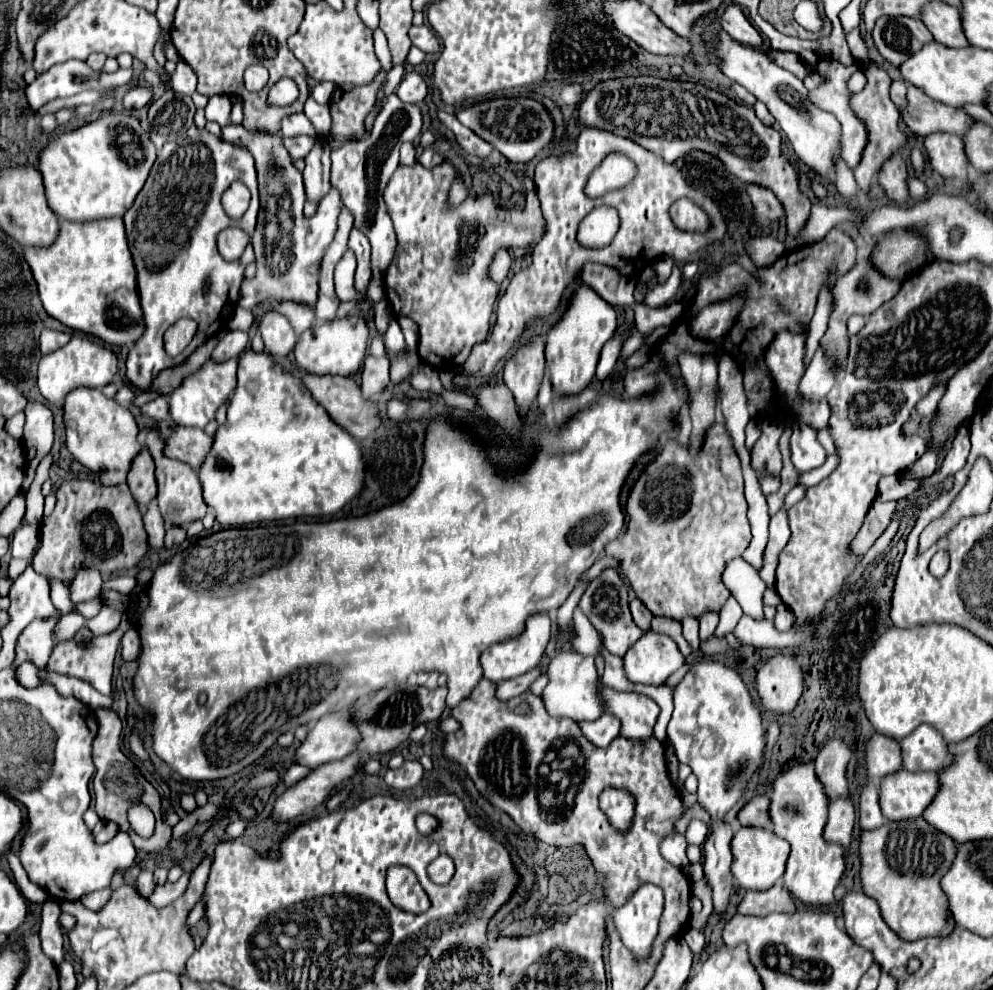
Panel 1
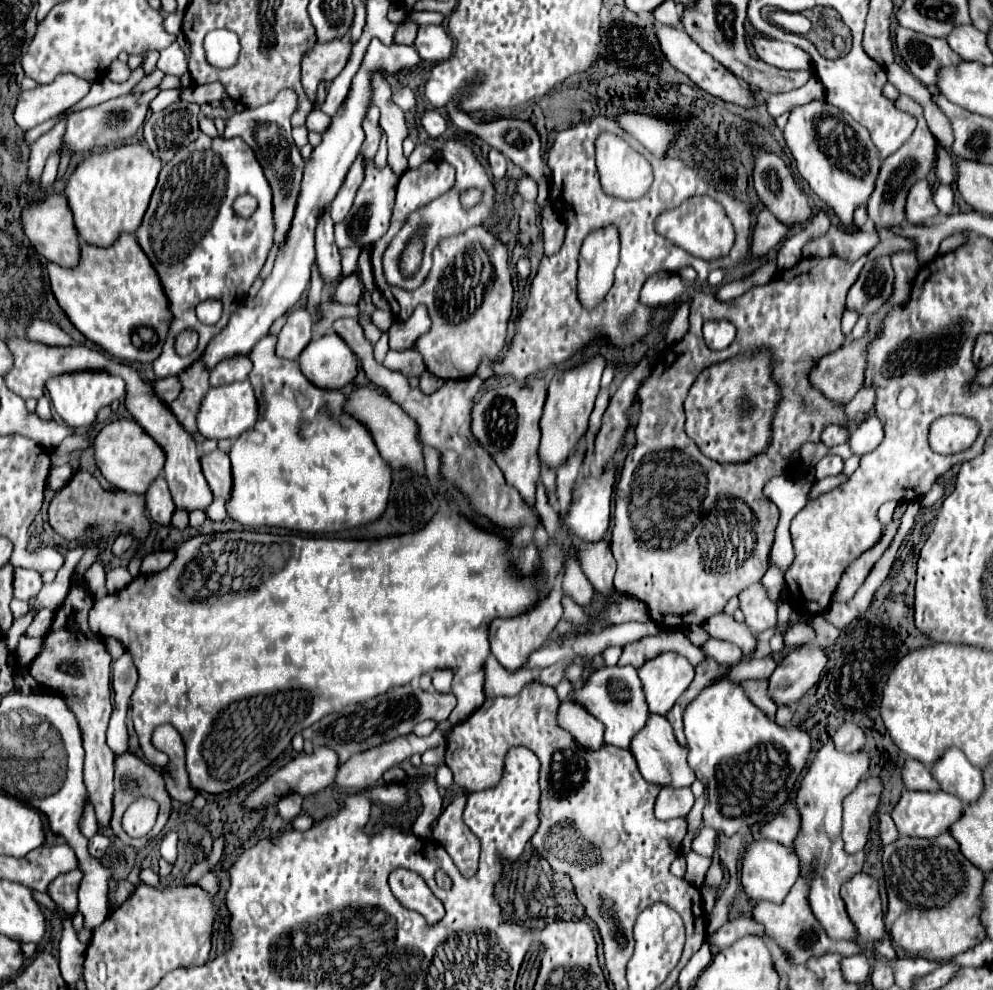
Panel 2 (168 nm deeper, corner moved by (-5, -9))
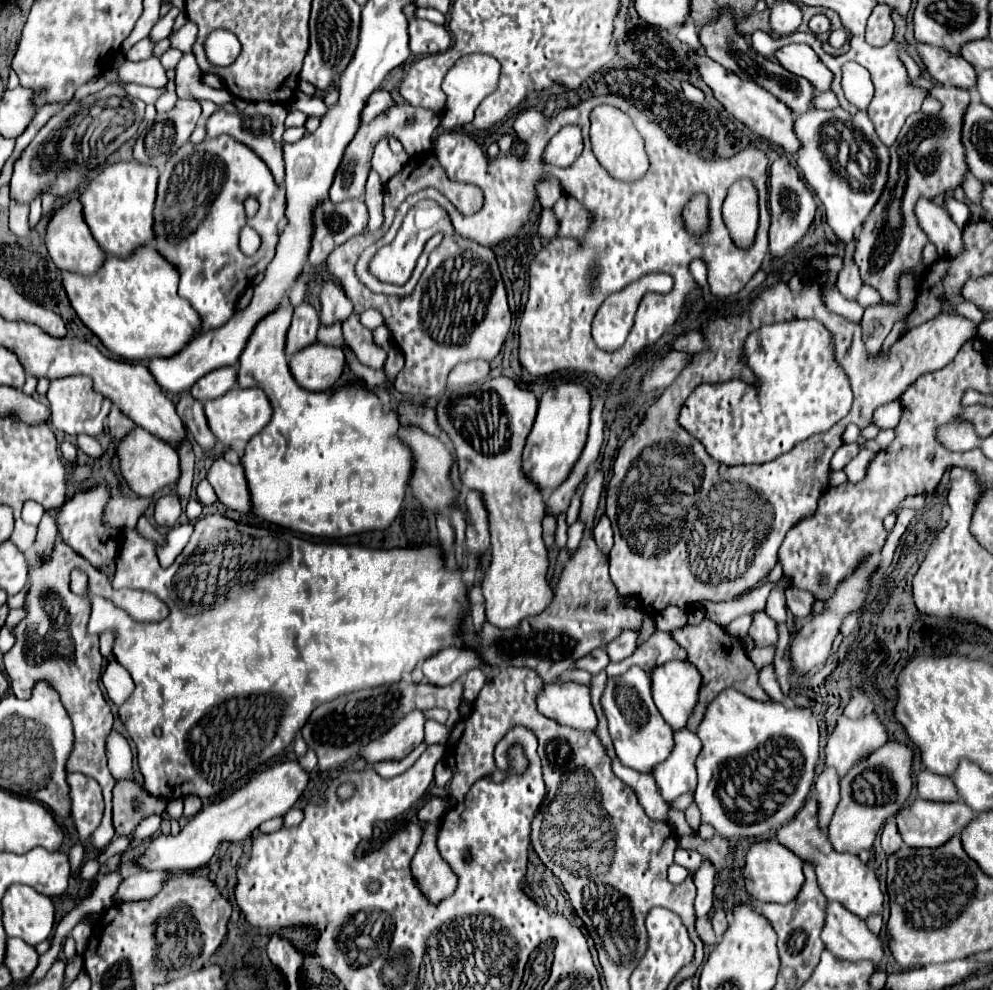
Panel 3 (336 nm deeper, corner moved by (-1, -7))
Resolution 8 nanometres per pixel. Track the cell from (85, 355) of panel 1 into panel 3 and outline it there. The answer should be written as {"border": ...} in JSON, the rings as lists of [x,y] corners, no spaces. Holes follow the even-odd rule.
{"border":[[[73,375],[73,377],[51,381],[47,399],[51,403],[51,413],[53,413],[51,425],[69,435],[77,435],[77,433],[99,435],[103,431],[107,413],[111,409],[111,401],[107,397],[103,397],[99,391],[95,391],[93,381],[89,381],[89,377],[83,377],[83,375]]]}

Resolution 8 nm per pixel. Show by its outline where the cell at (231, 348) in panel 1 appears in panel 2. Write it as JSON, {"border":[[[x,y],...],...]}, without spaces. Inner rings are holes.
{"border":[[[237,357],[237,359],[229,359],[225,363],[219,363],[211,371],[211,387],[245,381],[249,377],[249,371],[251,371],[249,357]]]}

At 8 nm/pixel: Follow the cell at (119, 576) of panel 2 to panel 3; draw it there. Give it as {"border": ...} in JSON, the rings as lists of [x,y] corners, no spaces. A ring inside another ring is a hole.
{"border":[[[57,541],[55,549],[49,553],[49,559],[41,565],[31,567],[31,587],[27,591],[29,615],[15,627],[17,641],[13,649],[3,655],[3,667],[11,681],[11,689],[19,699],[29,699],[39,679],[49,683],[59,693],[61,703],[69,713],[75,729],[75,747],[67,761],[67,771],[89,775],[103,787],[105,815],[101,825],[93,833],[93,845],[97,849],[103,849],[115,837],[112,823],[112,791],[116,782],[107,767],[105,757],[105,737],[113,727],[113,715],[99,687],[103,663],[103,657],[99,653],[99,639],[93,639],[87,633],[87,621],[91,613],[89,597],[79,597],[69,587],[69,575],[73,569],[81,569],[87,573],[89,595],[113,595],[111,579],[101,569],[93,567],[67,543]]]}

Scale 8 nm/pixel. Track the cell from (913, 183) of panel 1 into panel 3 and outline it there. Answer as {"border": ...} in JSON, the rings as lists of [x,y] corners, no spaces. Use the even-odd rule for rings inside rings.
{"border":[[[947,197],[945,203],[943,203],[945,211],[951,215],[951,219],[959,225],[959,227],[965,227],[967,225],[967,219],[969,219],[969,209],[965,203],[957,201],[955,197]]]}

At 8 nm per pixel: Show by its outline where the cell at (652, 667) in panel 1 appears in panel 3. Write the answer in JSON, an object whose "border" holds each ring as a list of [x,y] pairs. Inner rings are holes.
{"border":[[[673,659],[653,669],[649,673],[649,681],[659,713],[673,729],[683,729],[697,703],[701,687],[699,671],[689,661]]]}

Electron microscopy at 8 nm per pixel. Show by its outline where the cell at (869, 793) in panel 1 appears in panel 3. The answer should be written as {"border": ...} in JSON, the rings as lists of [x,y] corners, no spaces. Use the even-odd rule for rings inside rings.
{"border":[[[891,817],[891,819],[887,819],[887,823],[885,823],[883,831],[881,831],[881,847],[885,849],[885,853],[893,853],[893,851],[897,851],[901,845],[903,845],[903,839],[901,839],[901,835],[899,835],[899,831],[897,831],[895,819]]]}

